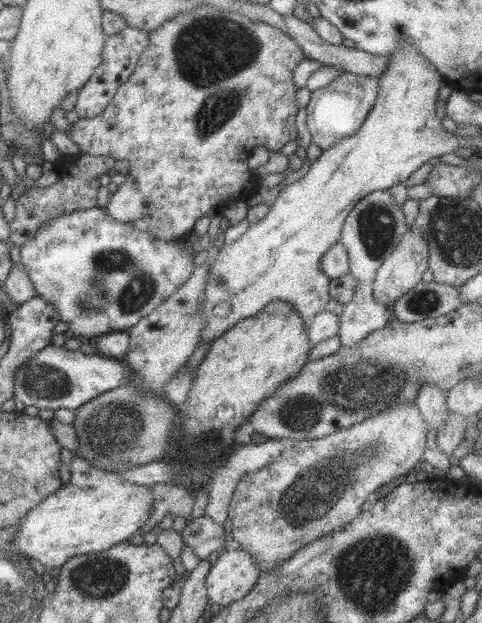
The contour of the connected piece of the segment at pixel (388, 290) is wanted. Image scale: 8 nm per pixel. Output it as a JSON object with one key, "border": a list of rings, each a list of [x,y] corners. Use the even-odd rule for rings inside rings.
{"border":[[[409,227],[401,241],[397,243],[395,251],[385,259],[385,263],[377,269],[376,279],[374,280],[373,299],[379,304],[390,308],[395,301],[405,296],[407,291],[411,291],[419,281],[422,281],[423,275],[428,270],[429,264],[429,245],[423,237],[419,228]]]}

